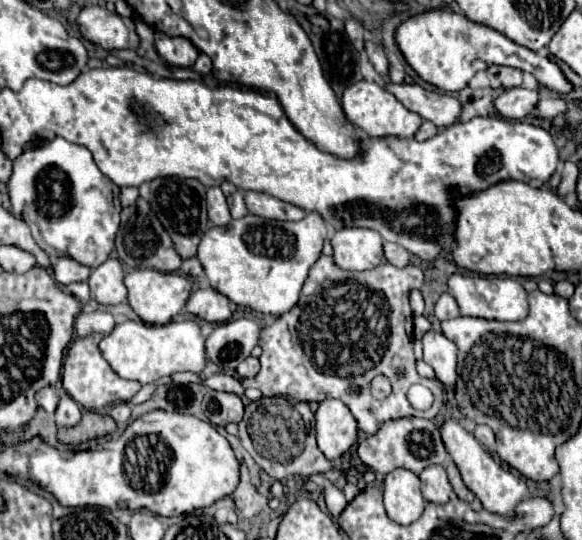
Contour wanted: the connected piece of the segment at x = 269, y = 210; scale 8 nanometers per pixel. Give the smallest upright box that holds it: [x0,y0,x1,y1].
[245,192,307,220]

